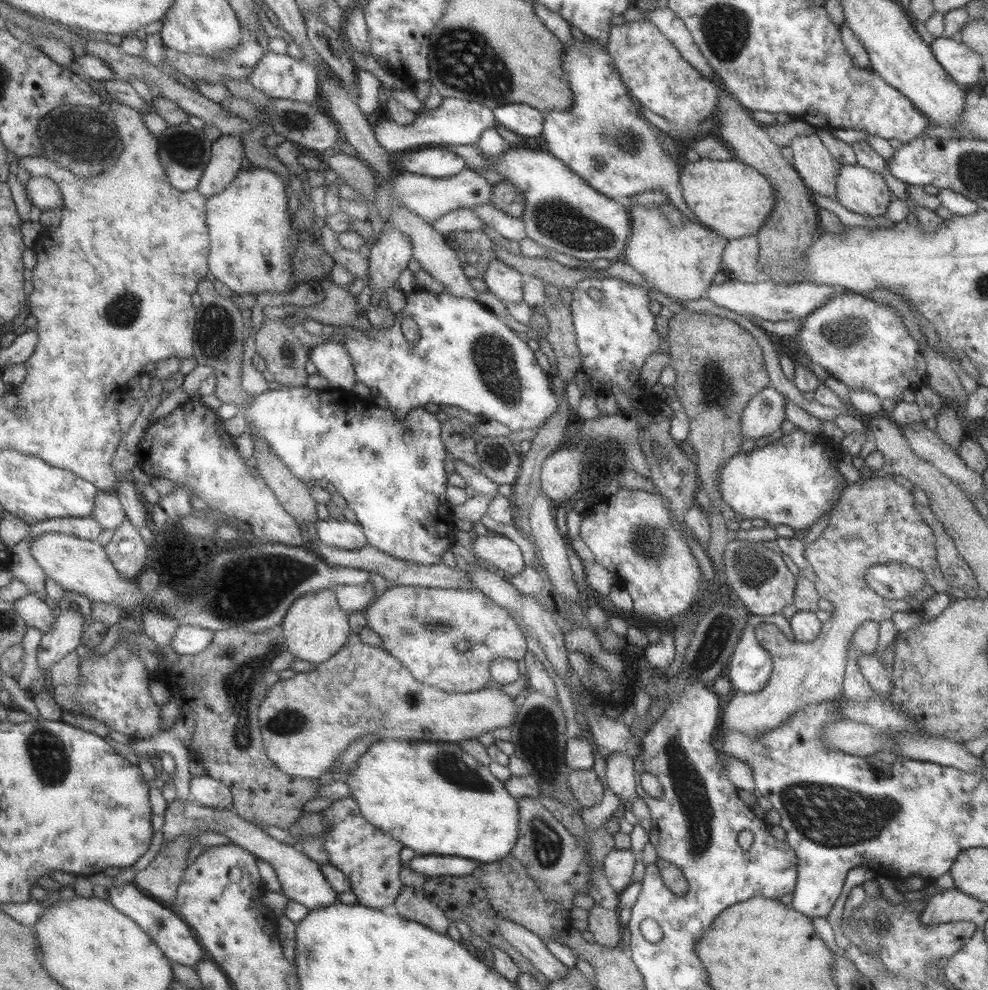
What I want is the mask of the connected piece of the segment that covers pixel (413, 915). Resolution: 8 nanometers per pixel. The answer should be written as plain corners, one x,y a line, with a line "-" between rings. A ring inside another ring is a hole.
402,886
393,905
401,918
414,920
439,934
446,934
451,923
443,911
424,895
423,890
415,890
412,886

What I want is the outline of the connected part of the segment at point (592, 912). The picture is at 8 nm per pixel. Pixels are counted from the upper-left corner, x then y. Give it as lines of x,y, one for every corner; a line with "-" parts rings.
594,904
588,909
587,928
595,943
613,948
625,945
624,928
619,923
617,910

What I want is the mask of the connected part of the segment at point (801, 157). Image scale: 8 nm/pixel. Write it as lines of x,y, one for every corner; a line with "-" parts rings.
811,128
811,133
797,136
789,147
793,151
791,165
801,178
809,192
835,199
835,179
840,163
823,147
817,136
817,128

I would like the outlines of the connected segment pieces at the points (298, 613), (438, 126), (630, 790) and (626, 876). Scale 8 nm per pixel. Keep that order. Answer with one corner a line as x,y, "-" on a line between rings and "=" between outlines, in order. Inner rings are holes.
321,590
301,596
293,600
282,620
283,644
297,660
319,665
334,656
347,642
351,633
347,617
348,614
339,608
333,590
=
442,97
441,104
433,109
421,109
413,122
407,126
399,126
399,123
376,122
373,128
375,141
387,153
395,154
427,146
456,147
458,145
475,146
481,134
494,126
493,112
487,106
474,101
460,100
459,98
=
609,753
606,759
607,787
619,798
622,805
629,805
638,797
634,778
634,758
629,753
=
611,849
603,860
604,874
607,882
616,893
620,893
631,883
631,872
635,858
630,849

